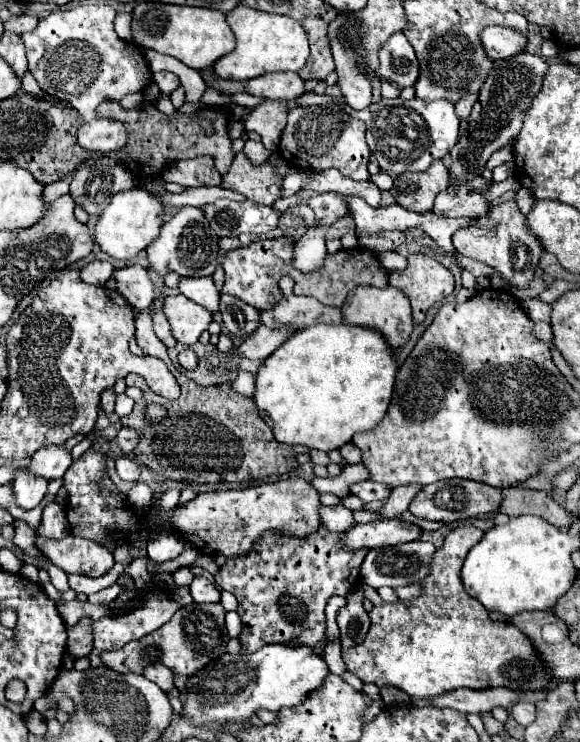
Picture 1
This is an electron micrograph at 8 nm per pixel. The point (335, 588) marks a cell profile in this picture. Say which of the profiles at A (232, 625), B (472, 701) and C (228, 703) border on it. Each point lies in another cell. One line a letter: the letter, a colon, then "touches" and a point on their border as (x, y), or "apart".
A: touches (241, 623)
B: apart
C: touches (261, 647)

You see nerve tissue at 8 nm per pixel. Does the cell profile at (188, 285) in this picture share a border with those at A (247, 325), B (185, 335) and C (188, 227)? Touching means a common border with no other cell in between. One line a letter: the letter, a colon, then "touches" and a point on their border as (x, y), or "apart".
A: touches (219, 302)
B: touches (195, 302)
C: touches (196, 277)

